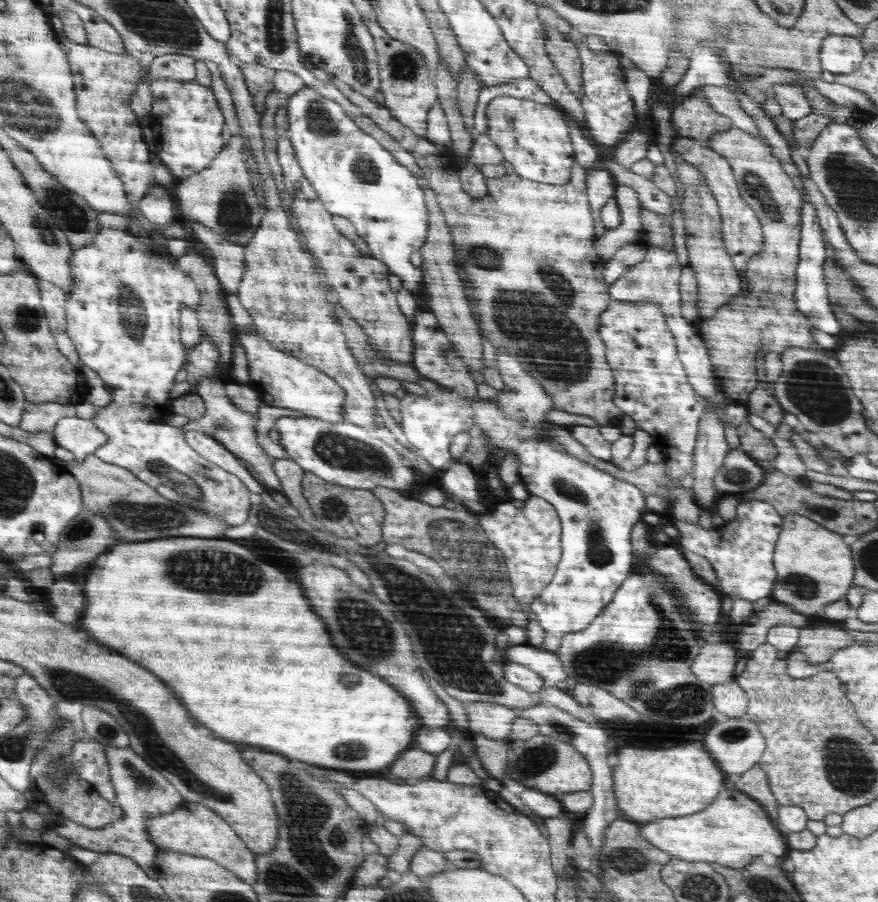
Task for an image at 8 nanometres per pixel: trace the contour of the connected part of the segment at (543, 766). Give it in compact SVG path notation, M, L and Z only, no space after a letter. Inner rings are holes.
M538 733L538 736L526 742L516 742L510 746L505 776L520 782L526 789L538 789L551 796L557 796L560 793L588 791L590 784L594 784L590 767L584 755L571 743Z

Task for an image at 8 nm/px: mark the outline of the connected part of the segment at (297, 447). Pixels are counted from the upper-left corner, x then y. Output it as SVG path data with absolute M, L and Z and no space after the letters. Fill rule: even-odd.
M289 416L278 418L273 428L279 433L282 448L297 466L326 482L369 491L386 487L411 494L420 484L415 470L407 465L396 449L377 438L374 429L346 421L331 423L316 417Z

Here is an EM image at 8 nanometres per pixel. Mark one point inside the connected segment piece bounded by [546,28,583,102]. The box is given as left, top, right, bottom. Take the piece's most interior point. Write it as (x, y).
(564, 54)

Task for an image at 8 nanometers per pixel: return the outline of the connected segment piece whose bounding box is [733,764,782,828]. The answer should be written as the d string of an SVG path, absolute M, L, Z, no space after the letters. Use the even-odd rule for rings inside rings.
M756 764L746 773L741 774L733 787L750 795L752 799L758 800L767 810L767 814L776 820L776 827L781 827L778 822L779 804L769 787L769 780L766 772Z

